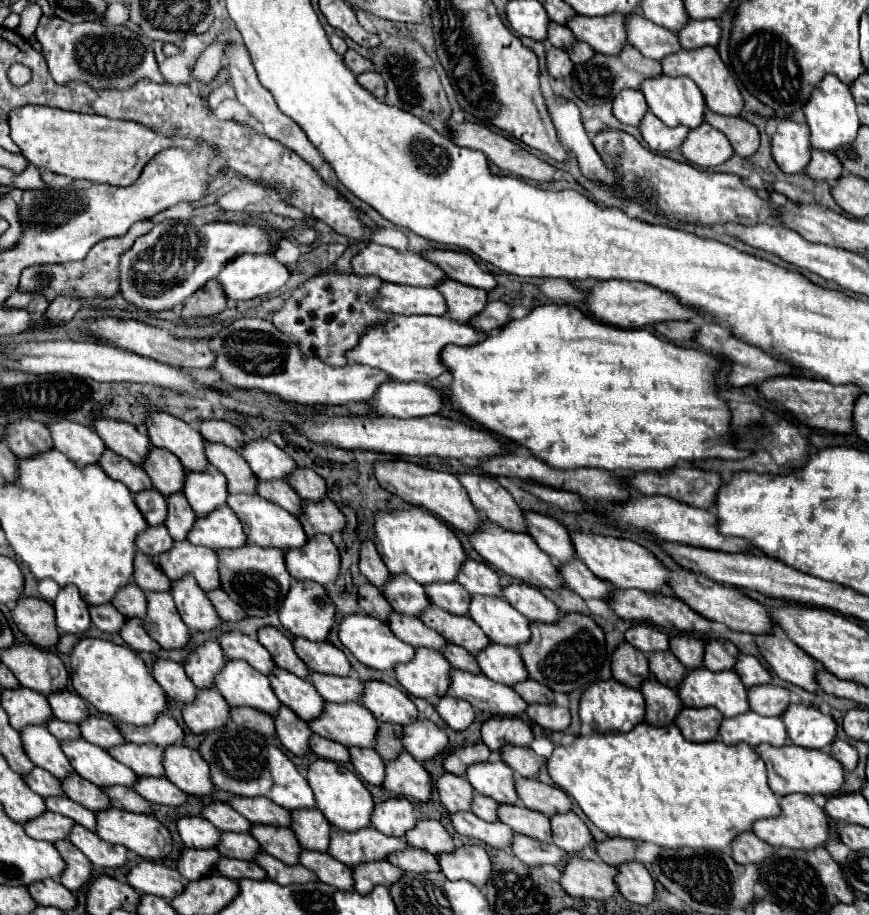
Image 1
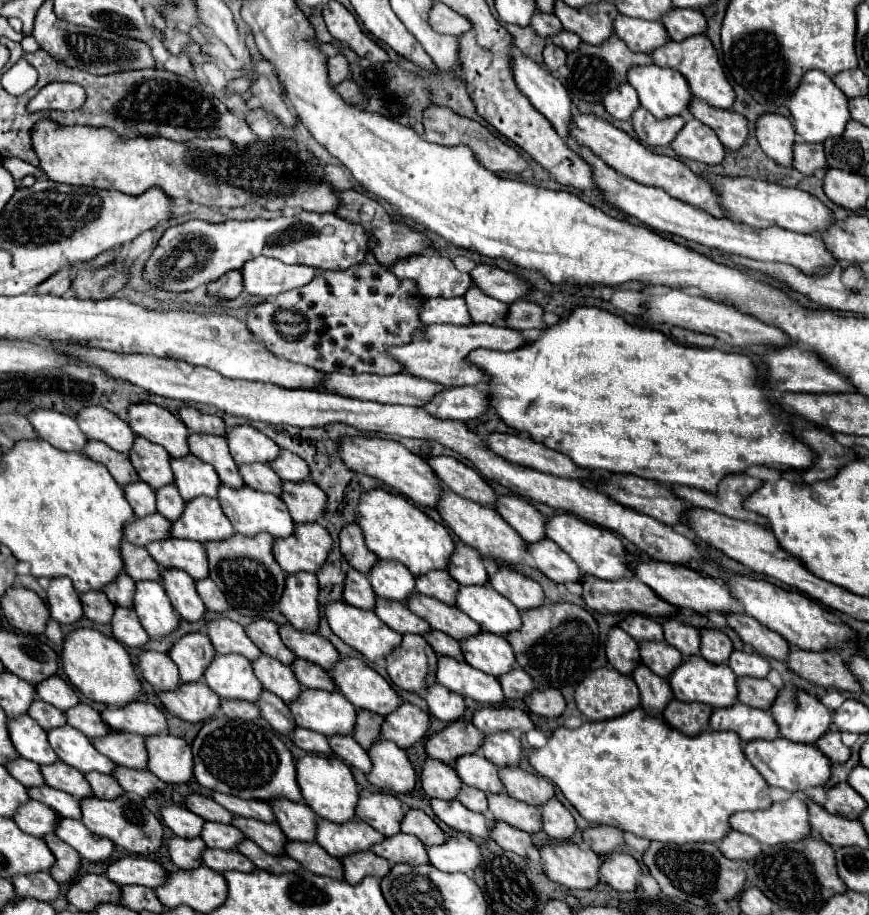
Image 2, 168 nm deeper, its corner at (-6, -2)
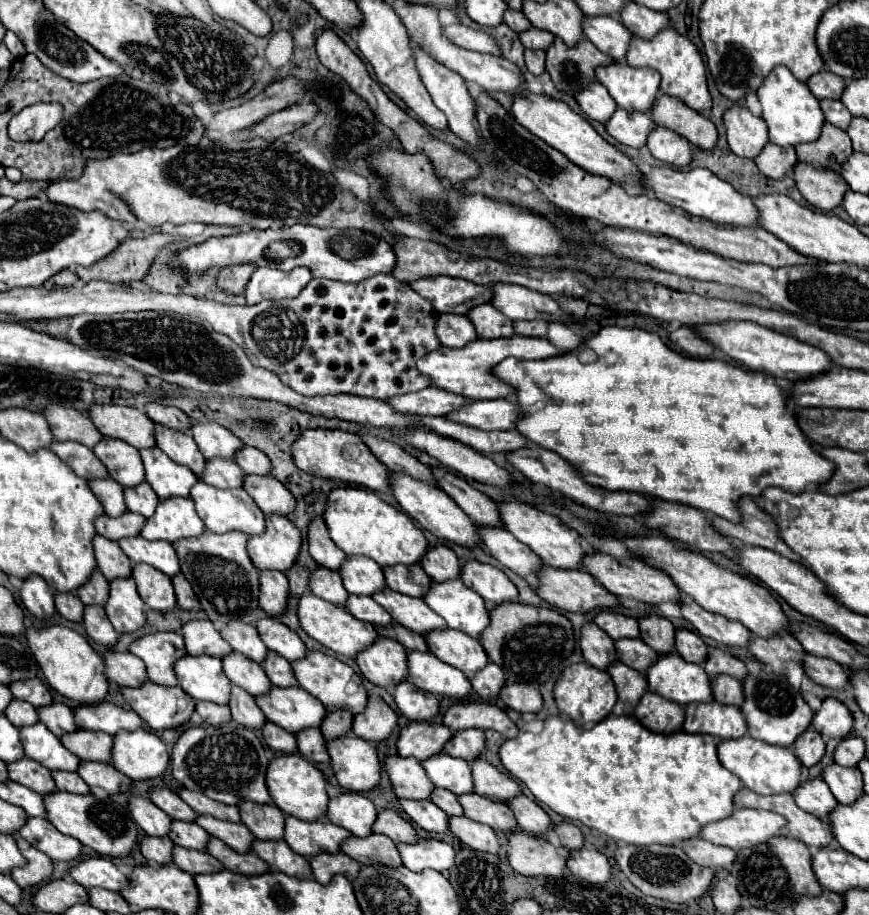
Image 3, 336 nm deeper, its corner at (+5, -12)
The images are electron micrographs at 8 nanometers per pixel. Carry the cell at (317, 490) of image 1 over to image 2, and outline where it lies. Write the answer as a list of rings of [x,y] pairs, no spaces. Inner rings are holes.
[[[282,451],[276,461],[270,463],[270,467],[278,473],[282,481],[310,481],[310,467],[306,467],[304,459],[298,459],[298,455],[292,455],[290,451]]]

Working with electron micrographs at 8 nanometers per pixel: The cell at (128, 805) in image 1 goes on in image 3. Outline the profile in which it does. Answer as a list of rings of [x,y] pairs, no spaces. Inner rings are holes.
[[[51,771],[51,773],[53,773],[57,791],[67,791],[67,793],[77,793],[77,795],[89,793],[89,787],[77,773],[67,773],[67,771]]]

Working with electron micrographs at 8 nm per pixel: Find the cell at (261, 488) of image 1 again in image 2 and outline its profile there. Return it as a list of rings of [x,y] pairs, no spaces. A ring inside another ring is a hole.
[[[252,463],[252,465],[242,465],[238,469],[248,487],[262,491],[262,493],[272,493],[276,497],[282,495],[282,481],[268,465]]]

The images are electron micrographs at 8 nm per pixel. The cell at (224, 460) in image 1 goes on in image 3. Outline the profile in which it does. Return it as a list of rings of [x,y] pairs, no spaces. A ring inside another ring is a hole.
[[[155,425],[155,443],[157,447],[169,455],[175,463],[189,467],[195,475],[203,473],[205,457],[199,453],[199,447],[195,445],[193,437],[183,431],[173,431],[163,425]]]

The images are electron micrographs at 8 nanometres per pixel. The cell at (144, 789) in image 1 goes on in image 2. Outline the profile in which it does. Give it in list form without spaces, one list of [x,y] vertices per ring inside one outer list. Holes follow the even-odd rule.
[[[118,767],[114,777],[124,787],[124,791],[138,793],[140,797],[148,797],[148,795],[152,795],[156,791],[166,789],[166,783],[160,781],[156,775],[150,775],[150,771],[136,771],[136,769]]]

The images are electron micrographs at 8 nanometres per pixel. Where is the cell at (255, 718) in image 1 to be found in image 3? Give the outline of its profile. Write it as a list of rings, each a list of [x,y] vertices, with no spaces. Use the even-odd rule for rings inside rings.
[[[197,701],[195,711],[209,725],[221,725],[221,723],[231,719],[231,711],[229,711],[227,705],[215,705],[215,703],[209,703],[209,701]]]

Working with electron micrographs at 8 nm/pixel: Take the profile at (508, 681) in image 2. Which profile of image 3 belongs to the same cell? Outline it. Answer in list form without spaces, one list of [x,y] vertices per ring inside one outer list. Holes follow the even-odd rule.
[[[487,663],[479,673],[473,673],[469,677],[473,691],[481,697],[481,699],[497,699],[499,697],[499,689],[503,687],[505,679],[503,679],[503,671],[495,665],[495,663]]]

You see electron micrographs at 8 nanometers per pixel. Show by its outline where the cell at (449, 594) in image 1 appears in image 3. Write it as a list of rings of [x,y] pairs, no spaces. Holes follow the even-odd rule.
[[[395,565],[395,569],[383,569],[383,575],[389,589],[405,593],[409,597],[423,597],[431,583],[427,573],[419,565],[411,565],[411,569],[407,569],[407,565]]]

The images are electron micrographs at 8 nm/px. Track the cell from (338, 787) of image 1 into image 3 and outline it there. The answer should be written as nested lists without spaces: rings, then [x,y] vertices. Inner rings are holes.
[[[289,753],[289,755],[279,755],[269,761],[267,767],[267,789],[271,793],[273,803],[283,811],[293,817],[299,817],[303,821],[315,821],[325,817],[327,811],[327,791],[325,791],[325,777],[323,773],[313,767],[303,755],[299,753]]]

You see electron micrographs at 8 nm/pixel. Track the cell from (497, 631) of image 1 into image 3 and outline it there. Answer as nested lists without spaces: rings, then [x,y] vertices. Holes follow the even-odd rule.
[[[431,581],[429,593],[423,595],[423,601],[447,621],[447,627],[459,629],[471,637],[479,637],[479,633],[489,625],[489,609],[473,589],[455,581]]]

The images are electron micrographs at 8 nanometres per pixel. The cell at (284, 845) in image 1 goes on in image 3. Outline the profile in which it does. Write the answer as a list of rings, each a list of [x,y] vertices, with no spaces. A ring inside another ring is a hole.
[[[197,815],[195,823],[201,825],[209,835],[221,839],[225,845],[229,845],[237,853],[247,853],[251,849],[251,843],[255,841],[255,837],[249,833],[249,829],[243,823],[219,821],[207,815]]]

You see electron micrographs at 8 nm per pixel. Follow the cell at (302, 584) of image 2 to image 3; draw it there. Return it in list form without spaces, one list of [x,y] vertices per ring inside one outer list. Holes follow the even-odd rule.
[[[259,573],[259,607],[267,615],[279,615],[287,605],[289,581],[285,573]]]

